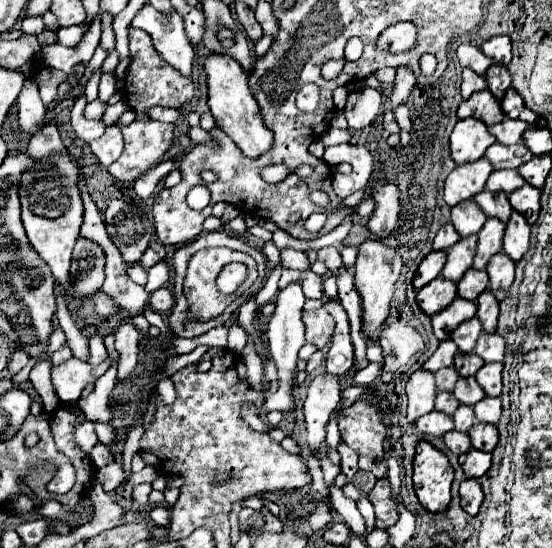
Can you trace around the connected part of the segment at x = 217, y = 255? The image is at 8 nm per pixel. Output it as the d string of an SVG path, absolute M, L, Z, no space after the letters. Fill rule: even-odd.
M215 247L215 249L203 249L203 251L195 253L195 255L189 259L183 287L185 287L185 295L187 295L189 303L191 303L191 311L195 313L195 317L197 317L197 319L211 319L211 317L221 315L223 309L227 309L227 307L239 297L239 293L243 293L245 289L249 289L249 287L253 285L255 277L257 277L257 263L255 263L253 257L249 257L247 253L241 253L241 251L231 251L231 249L227 249L227 247ZM233 261L245 263L251 271L249 271L249 275L247 275L247 281L239 287L237 293L233 293L233 295L221 295L221 293L217 291L217 287L215 287L215 277L217 277L217 273L223 269L223 265L233 263Z

